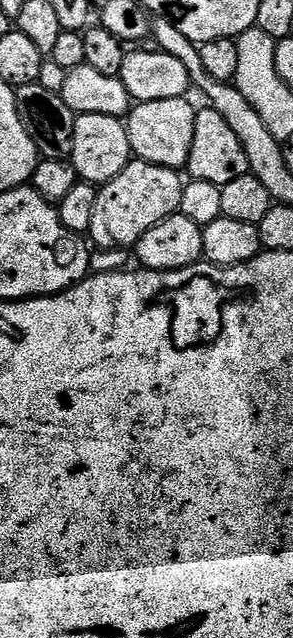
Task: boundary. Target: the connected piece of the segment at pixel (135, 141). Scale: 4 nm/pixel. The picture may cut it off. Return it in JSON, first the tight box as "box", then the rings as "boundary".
{"box":[126,98,197,169],"boundary":[[[187,98],[136,103],[126,116],[128,140],[133,156],[139,162],[153,163],[159,167],[184,169],[188,165],[190,141],[194,139],[194,117],[197,108],[188,104]]]}

